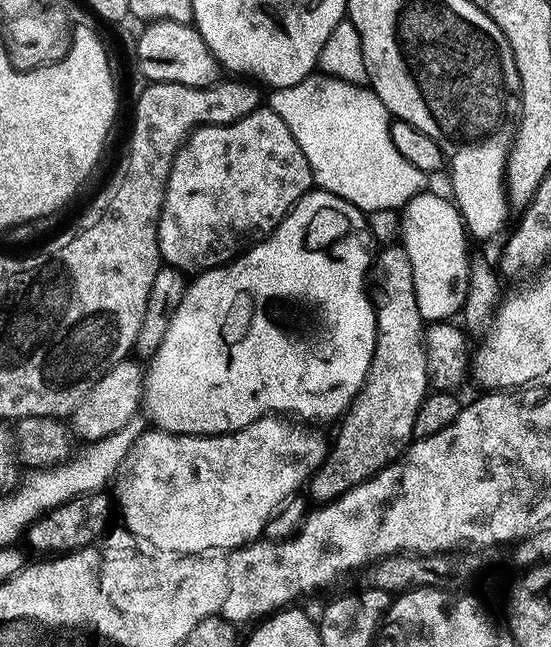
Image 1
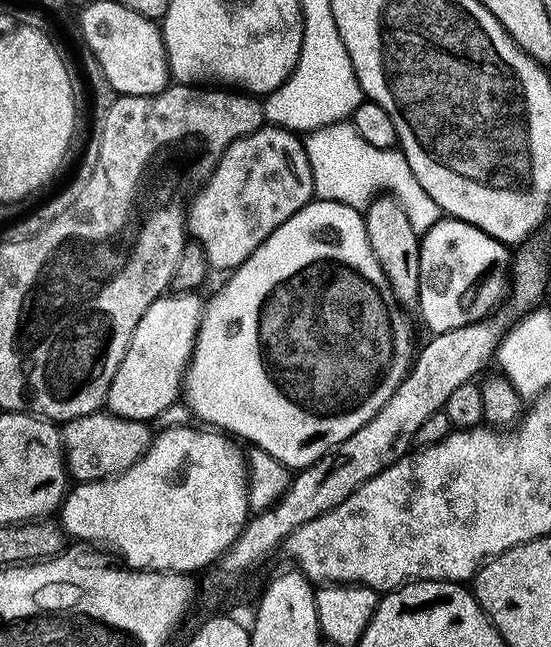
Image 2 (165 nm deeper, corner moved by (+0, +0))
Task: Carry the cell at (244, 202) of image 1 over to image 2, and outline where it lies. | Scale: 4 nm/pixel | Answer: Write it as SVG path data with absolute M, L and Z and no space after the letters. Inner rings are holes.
M265 126L234 141L222 154L212 177L187 205L186 232L202 246L209 269L234 270L313 196L305 141L287 128Z

